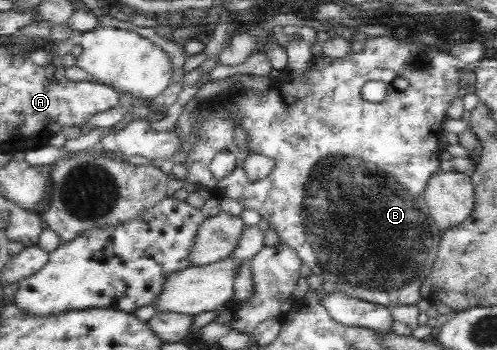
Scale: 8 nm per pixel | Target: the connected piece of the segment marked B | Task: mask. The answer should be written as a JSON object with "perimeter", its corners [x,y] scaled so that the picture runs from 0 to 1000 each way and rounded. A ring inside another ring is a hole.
{"perimeter":[[[779,97],[767,103],[742,106],[738,103],[732,120],[730,146],[726,151],[712,151],[704,146],[698,160],[686,169],[672,169],[654,151],[646,157],[626,160],[626,180],[614,197],[614,209],[606,220],[596,220],[590,209],[579,209],[577,194],[561,200],[561,226],[551,231],[541,254],[533,260],[513,260],[509,254],[485,254],[481,271],[477,263],[465,257],[459,269],[449,269],[443,286],[433,283],[425,294],[404,291],[396,306],[380,311],[388,351],[400,354],[396,386],[392,386],[390,406],[380,414],[380,431],[372,426],[372,397],[362,380],[362,366],[352,354],[340,374],[312,374],[302,363],[298,343],[276,334],[274,343],[258,346],[247,371],[235,380],[217,383],[211,397],[203,400],[199,414],[217,434],[243,446],[264,460],[310,460],[312,469],[344,454],[352,443],[368,443],[368,460],[362,463],[368,477],[374,477],[374,523],[380,529],[404,531],[425,549],[427,566],[437,566],[441,574],[451,566],[469,569],[491,597],[507,597],[537,631],[543,654],[557,666],[561,697],[575,697],[592,709],[602,740],[608,743],[608,757],[618,757],[626,774],[650,800],[662,800],[678,814],[678,826],[694,834],[702,849],[712,849],[730,860],[740,860],[765,874],[775,874],[783,886],[799,871],[833,871],[837,860],[847,854],[845,826],[859,806],[859,791],[873,760],[873,740],[881,714],[881,700],[889,674],[887,657],[879,649],[863,594],[851,566],[851,546],[855,546],[859,514],[867,497],[883,477],[883,394],[891,377],[891,357],[899,340],[899,311],[907,303],[911,283],[920,280],[924,254],[934,237],[934,226],[926,214],[926,197],[932,189],[930,177],[907,157],[889,146],[887,137],[875,137],[867,126],[851,126],[851,120],[819,120],[819,114],[803,114],[795,103],[779,106]],[[797,226],[813,226],[819,231],[815,257],[801,257],[793,246]],[[742,231],[771,231],[779,243],[779,274],[769,294],[746,297],[726,274],[726,249]],[[477,360],[497,371],[503,383],[503,411],[497,431],[477,426],[469,411],[469,380]],[[459,431],[473,446],[473,483],[465,500],[457,500],[445,514],[429,503],[423,486],[425,460],[437,437]],[[501,443],[531,443],[549,460],[549,477],[541,497],[531,511],[505,517],[489,466],[497,460]]]}

